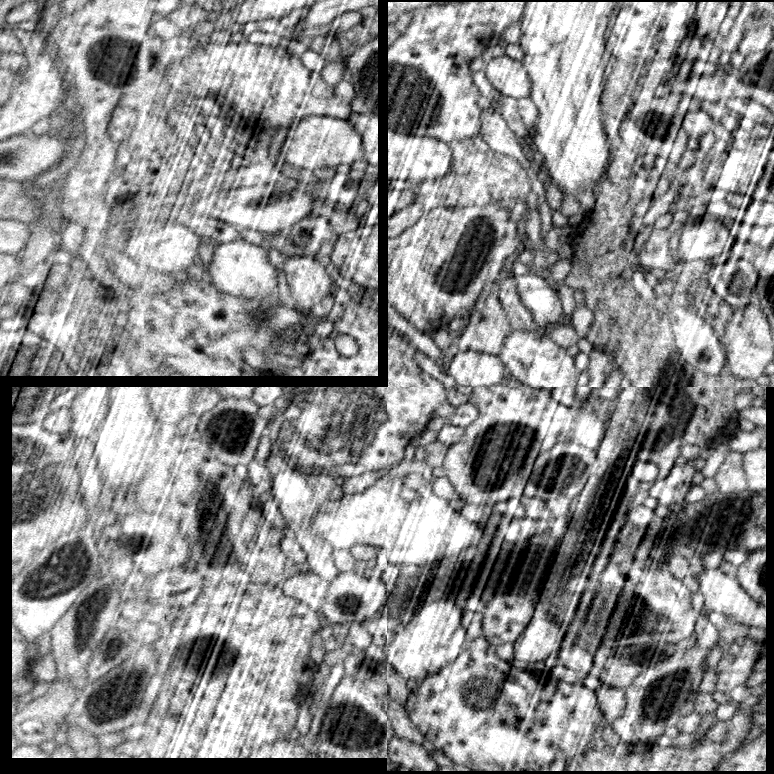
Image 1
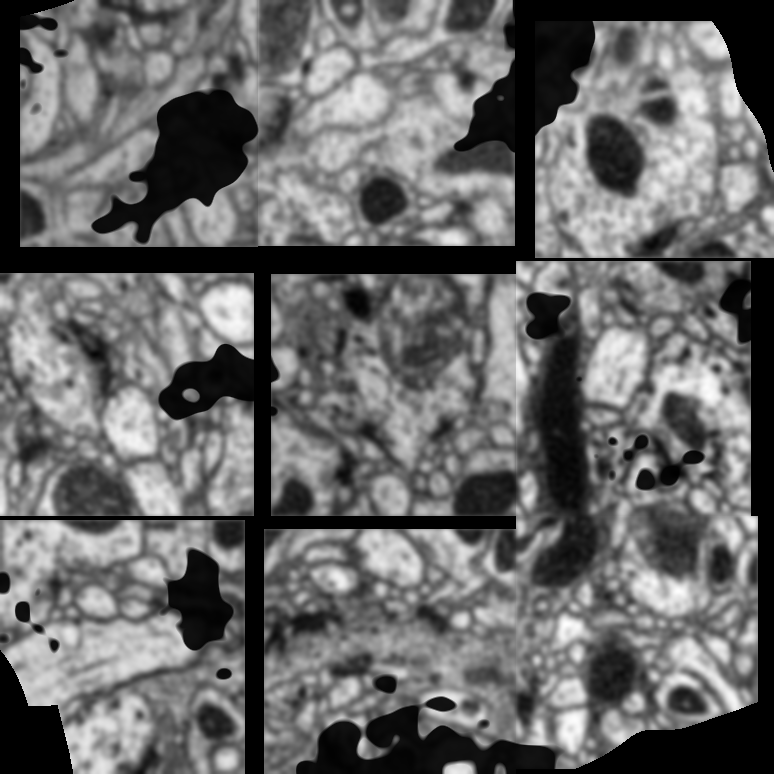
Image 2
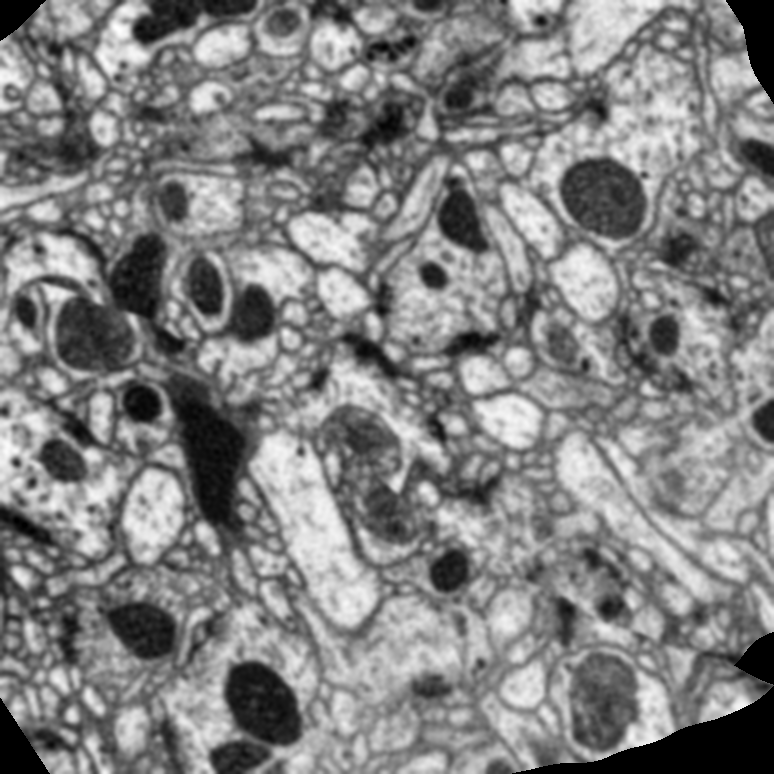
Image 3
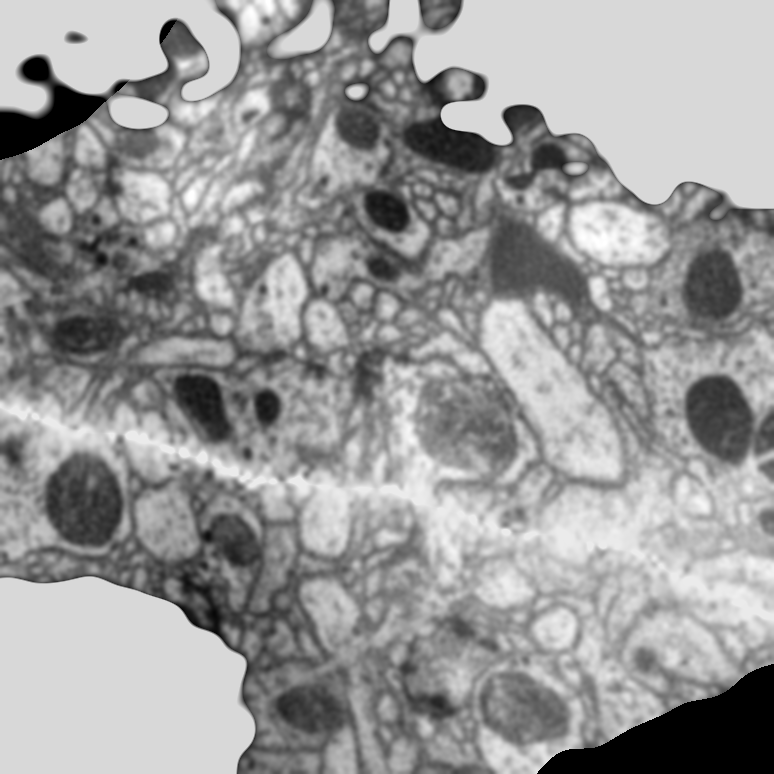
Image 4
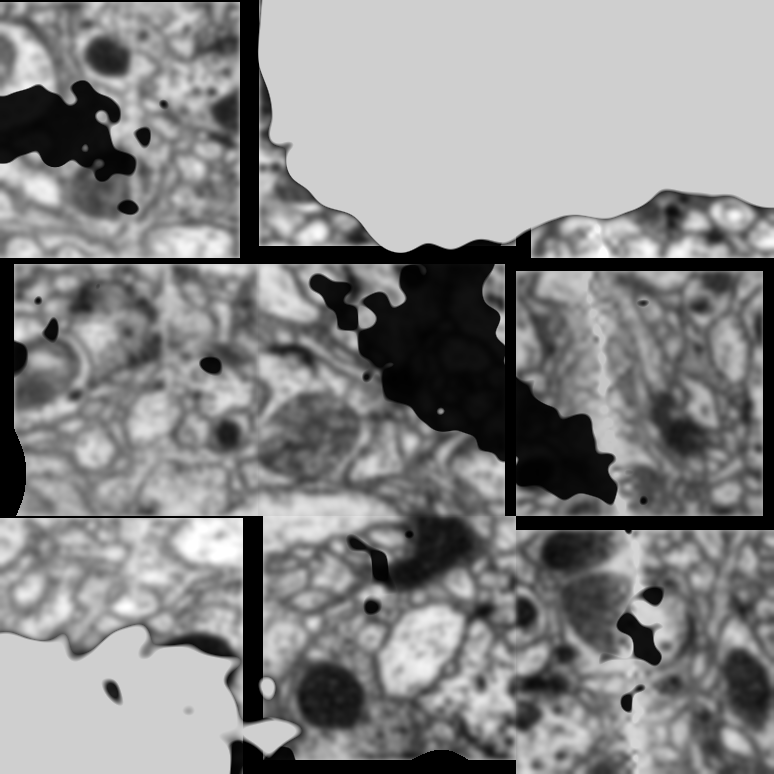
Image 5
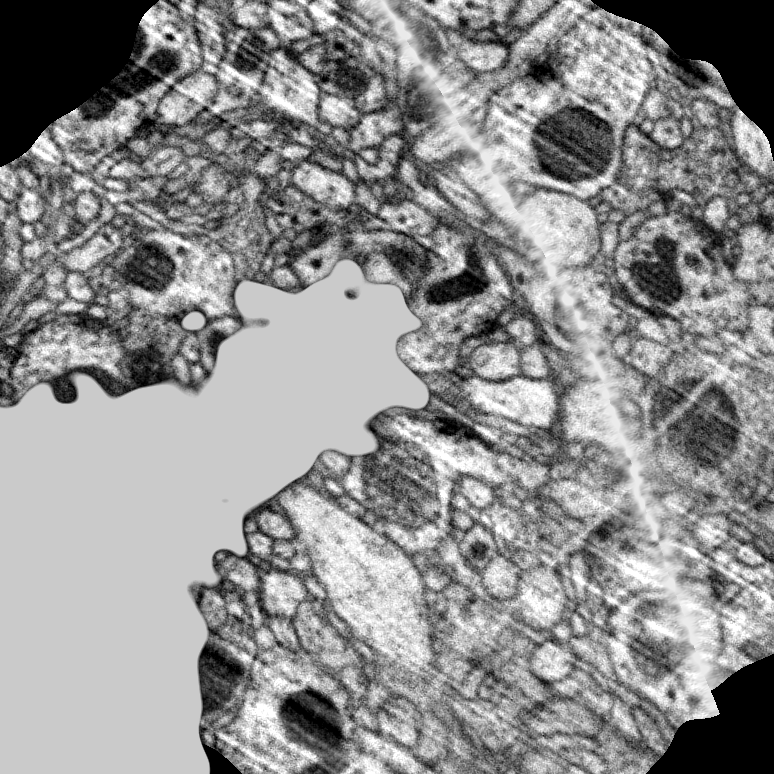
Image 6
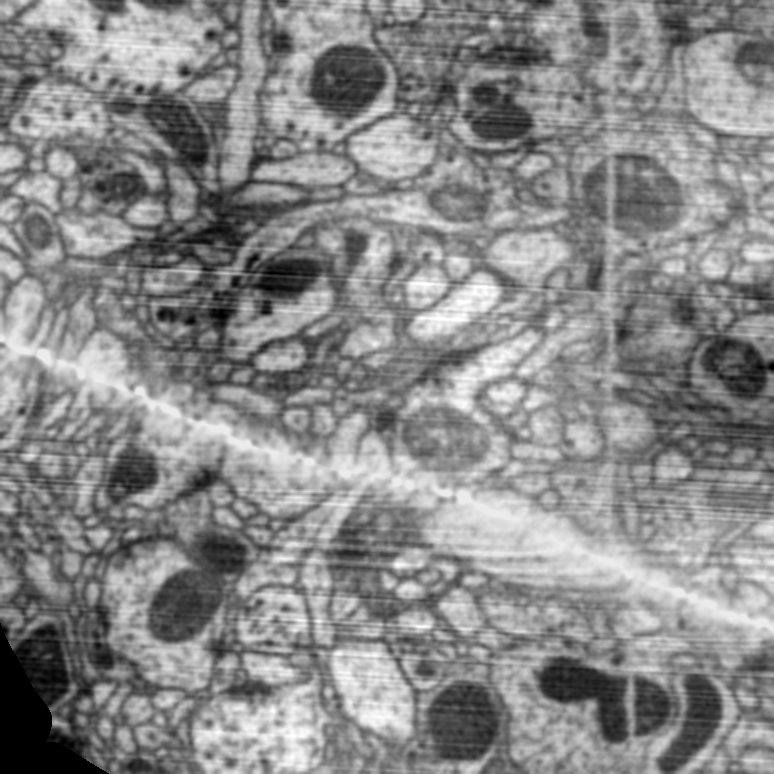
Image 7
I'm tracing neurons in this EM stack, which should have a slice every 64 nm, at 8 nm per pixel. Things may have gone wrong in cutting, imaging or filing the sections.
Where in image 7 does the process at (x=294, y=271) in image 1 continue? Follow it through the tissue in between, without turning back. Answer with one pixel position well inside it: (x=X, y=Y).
(x=426, y=288)

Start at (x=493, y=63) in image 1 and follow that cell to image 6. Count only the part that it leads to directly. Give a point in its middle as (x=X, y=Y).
(x=480, y=56)

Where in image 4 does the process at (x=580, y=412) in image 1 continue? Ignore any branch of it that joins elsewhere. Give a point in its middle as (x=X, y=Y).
(x=351, y=255)

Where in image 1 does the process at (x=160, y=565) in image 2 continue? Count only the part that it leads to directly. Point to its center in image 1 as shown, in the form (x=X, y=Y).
(x=492, y=127)

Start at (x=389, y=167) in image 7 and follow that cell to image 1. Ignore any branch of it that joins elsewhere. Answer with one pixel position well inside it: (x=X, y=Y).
(x=320, y=142)

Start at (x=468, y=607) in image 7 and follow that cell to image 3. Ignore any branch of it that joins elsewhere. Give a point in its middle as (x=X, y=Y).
(x=266, y=564)

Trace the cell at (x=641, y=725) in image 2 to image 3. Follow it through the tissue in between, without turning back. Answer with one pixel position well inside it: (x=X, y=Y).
(x=44, y=99)

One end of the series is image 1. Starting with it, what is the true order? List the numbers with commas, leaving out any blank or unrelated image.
1, 2, 3, 4, 5, 6, 7

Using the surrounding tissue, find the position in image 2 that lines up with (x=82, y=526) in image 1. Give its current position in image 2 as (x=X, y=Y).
(x=433, y=33)

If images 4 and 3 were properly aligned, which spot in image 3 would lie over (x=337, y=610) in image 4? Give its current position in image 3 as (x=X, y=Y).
(x=574, y=468)

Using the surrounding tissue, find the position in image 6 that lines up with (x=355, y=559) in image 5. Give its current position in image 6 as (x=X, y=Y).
(x=276, y=561)

